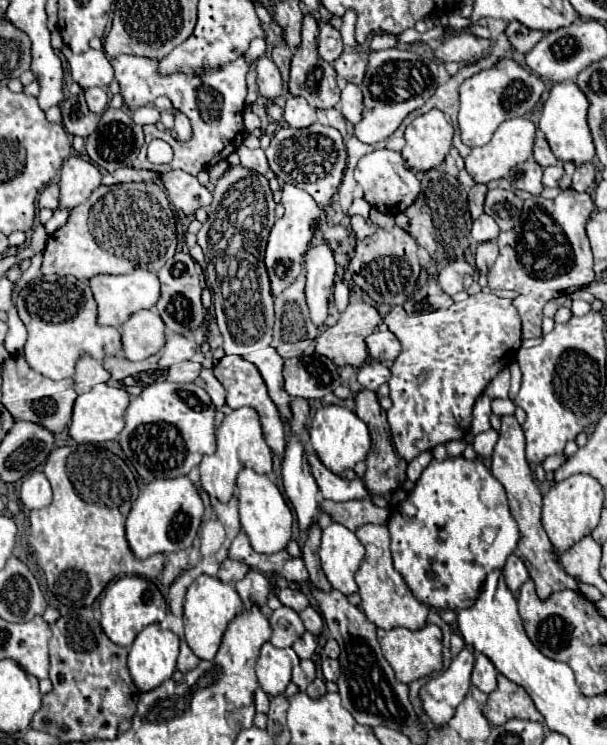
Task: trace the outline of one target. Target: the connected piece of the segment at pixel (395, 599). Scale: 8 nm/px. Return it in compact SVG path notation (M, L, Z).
M366 524L356 530L358 540L366 548L366 556L362 566L356 572L356 584L358 592L362 596L362 610L370 622L374 622L382 630L392 630L394 626L402 626L408 630L420 630L426 624L428 606L418 602L402 576L392 568L392 556L390 556L390 532L386 526L380 524Z

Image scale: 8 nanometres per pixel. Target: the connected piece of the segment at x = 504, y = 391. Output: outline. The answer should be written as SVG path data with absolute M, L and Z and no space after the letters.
M502 368L496 378L486 386L486 394L490 398L508 398L508 390L510 390L510 370Z

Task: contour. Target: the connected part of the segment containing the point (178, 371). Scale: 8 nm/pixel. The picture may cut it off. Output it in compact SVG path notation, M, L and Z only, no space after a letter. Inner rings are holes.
M180 362L168 370L168 382L194 382L200 376L198 362Z

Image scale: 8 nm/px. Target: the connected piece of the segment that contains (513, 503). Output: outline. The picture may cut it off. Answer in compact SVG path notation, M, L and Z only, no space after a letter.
M504 416L502 418L502 428L500 428L500 438L498 438L496 448L492 452L490 470L502 482L502 486L506 490L506 496L508 496L510 512L512 512L514 520L518 522L518 528L520 528L520 540L518 540L518 546L516 546L514 554L526 562L526 568L530 572L530 578L536 584L536 592L540 594L540 598L548 598L556 590L564 590L564 588L578 590L578 586L576 586L574 578L568 576L564 572L564 568L556 564L556 558L550 550L552 544L550 544L550 540L548 540L548 536L542 528L542 522L540 522L542 496L540 496L540 490L534 482L528 460L524 456L524 446L526 446L526 438L524 438L524 432L522 432L520 424L516 422L516 418L514 416Z

